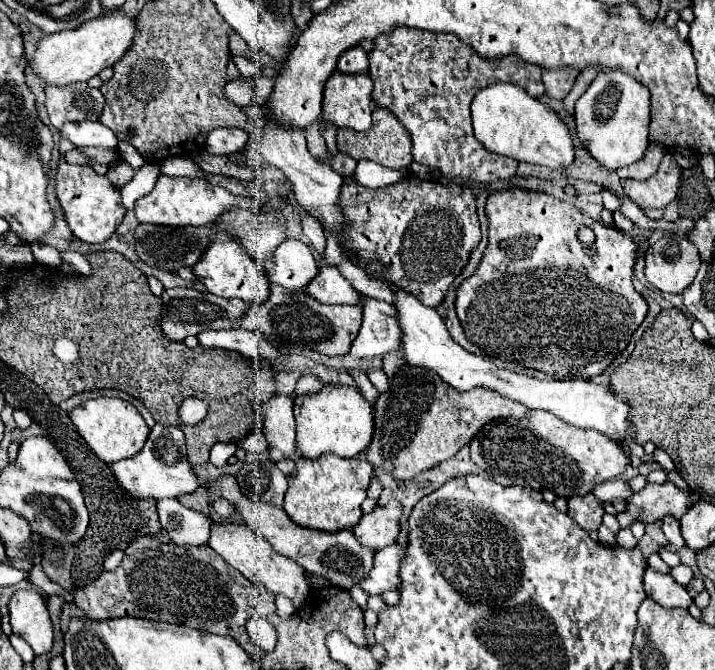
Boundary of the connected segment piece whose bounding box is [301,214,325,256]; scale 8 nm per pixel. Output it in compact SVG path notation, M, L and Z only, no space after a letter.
M303 214L301 220L303 220L303 234L311 240L313 248L323 256L323 250L325 250L325 234L323 234L323 228L309 214Z

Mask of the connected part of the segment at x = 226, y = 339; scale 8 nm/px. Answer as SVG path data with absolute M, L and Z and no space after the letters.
M205 330L197 336L201 346L209 348L225 348L235 350L239 354L247 354L255 360L277 360L279 350L271 346L261 334L247 330Z

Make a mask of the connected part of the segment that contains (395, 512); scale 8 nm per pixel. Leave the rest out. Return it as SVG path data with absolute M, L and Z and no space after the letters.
M389 502L385 506L375 506L375 510L361 518L357 526L353 526L353 534L357 540L373 550L381 550L393 544L401 530L403 506L399 502Z

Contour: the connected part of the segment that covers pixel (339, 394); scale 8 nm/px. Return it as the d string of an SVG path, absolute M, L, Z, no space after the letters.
M325 386L321 394L295 398L297 420L297 448L305 458L319 458L323 454L335 454L339 458L361 456L371 444L375 432L373 406L349 386Z

